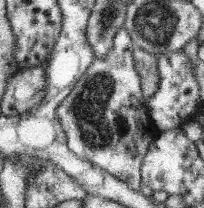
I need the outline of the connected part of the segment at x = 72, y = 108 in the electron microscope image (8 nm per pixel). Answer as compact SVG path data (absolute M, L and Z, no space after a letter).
M124 28L117 31L110 54L104 60L92 61L89 72L76 82L71 94L56 108L56 115L68 137L68 147L79 158L105 169L139 191L143 184L144 159L160 134L145 108L143 82L133 64L134 54L131 33Z

